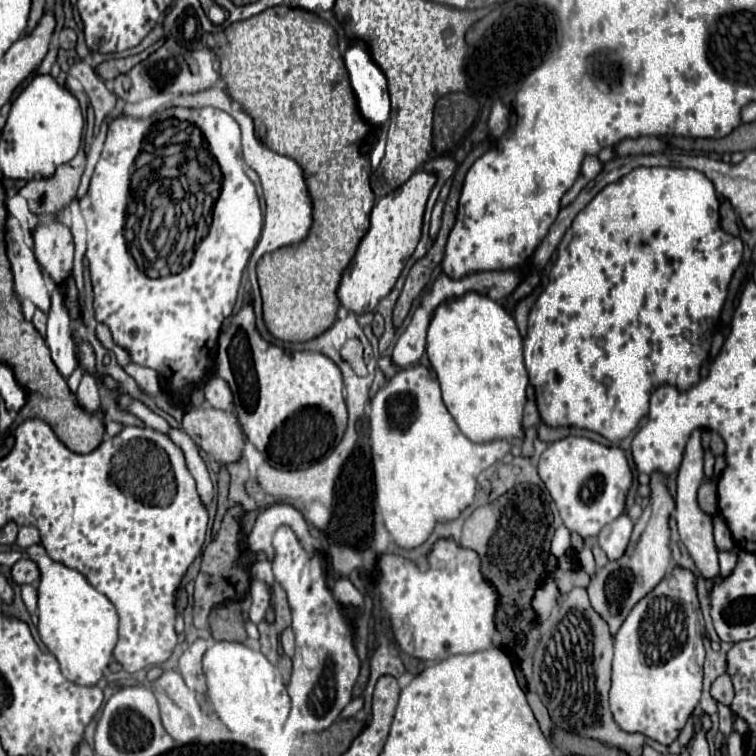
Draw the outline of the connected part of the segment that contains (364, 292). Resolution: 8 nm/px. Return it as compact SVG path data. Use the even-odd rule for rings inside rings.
M418 170L406 184L402 184L398 190L390 192L388 196L376 202L370 214L370 230L362 238L358 252L350 262L350 266L346 268L338 288L340 304L346 310L356 314L370 312L378 306L382 298L386 298L392 292L400 272L404 270L406 260L412 256L412 252L418 246L422 234L424 208L434 184L436 184L436 174Z

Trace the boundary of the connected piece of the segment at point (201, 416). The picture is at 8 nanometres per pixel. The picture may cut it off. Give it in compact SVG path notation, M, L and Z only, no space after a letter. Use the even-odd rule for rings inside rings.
M212 406L190 410L184 414L184 432L220 464L232 464L242 458L246 436L234 412L216 410Z

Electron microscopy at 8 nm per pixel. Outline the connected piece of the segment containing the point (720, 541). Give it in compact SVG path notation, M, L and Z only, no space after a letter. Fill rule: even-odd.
M716 526L716 546L720 550L728 550L734 546L734 540L730 536L730 530L728 526Z

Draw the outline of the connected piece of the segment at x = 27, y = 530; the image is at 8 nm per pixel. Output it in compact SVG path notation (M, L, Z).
M22 526L18 530L18 538L16 538L16 544L20 548L28 548L32 544L40 544L40 532L34 528L34 526Z

